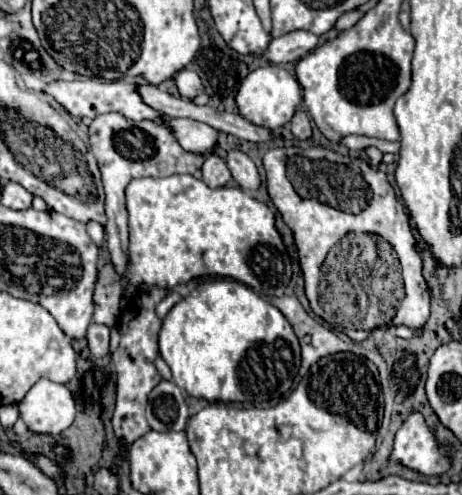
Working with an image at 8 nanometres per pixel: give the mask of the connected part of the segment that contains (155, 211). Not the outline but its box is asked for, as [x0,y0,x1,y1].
[125,175,292,302]

